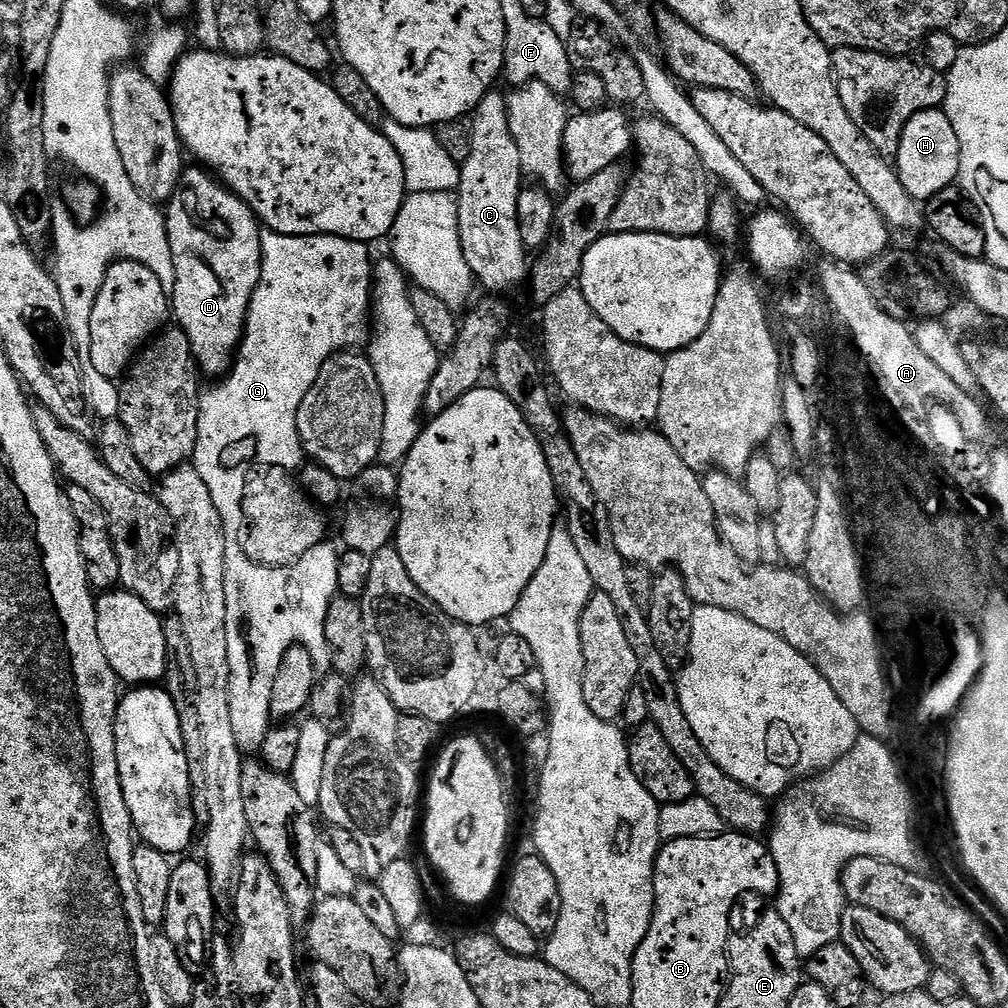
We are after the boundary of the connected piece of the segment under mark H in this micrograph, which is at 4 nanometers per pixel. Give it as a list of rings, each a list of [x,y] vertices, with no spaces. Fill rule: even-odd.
[[[931,108],[914,114],[902,130],[902,142],[898,154],[894,157],[894,167],[906,194],[921,202],[934,198],[942,190],[953,187],[960,175],[960,147],[958,134],[950,126],[950,118],[940,108]]]

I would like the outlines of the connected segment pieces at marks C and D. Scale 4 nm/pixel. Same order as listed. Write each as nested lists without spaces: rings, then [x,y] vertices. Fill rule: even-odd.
[[[493,90],[486,93],[482,102],[478,102],[476,111],[471,113],[472,149],[468,157],[462,160],[460,169],[460,186],[456,196],[458,206],[458,234],[461,235],[461,246],[466,262],[469,263],[479,287],[489,288],[489,293],[504,294],[507,288],[516,288],[527,281],[530,276],[530,252],[522,242],[522,230],[518,226],[518,194],[522,187],[522,169],[518,142],[510,134],[510,118],[505,93]]]
[[[200,166],[195,167],[185,167],[175,194],[166,204],[168,241],[176,275],[176,281],[170,290],[170,308],[174,313],[175,323],[190,338],[197,365],[207,375],[209,372],[215,378],[220,378],[234,363],[240,340],[244,337],[248,307],[254,290],[260,284],[260,271],[264,265],[262,225],[250,206],[246,206],[246,202],[242,202],[229,188],[221,184],[211,171]]]

